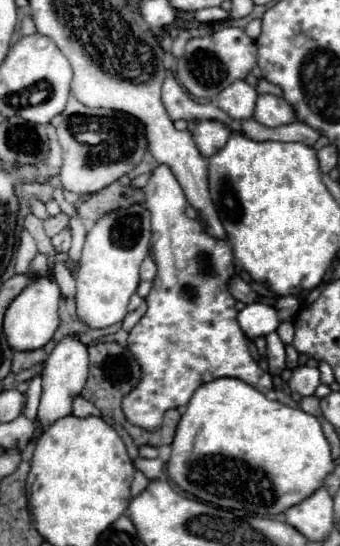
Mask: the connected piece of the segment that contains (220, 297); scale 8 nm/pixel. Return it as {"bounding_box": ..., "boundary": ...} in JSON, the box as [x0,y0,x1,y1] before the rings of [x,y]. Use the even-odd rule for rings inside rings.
{"bounding_box":[121,166,273,430],"boundary":[[[157,166],[153,170],[153,176],[149,184],[143,188],[145,192],[145,206],[151,214],[151,258],[157,264],[157,276],[153,280],[153,288],[149,292],[147,300],[147,312],[141,316],[141,320],[133,326],[127,338],[127,348],[133,354],[133,358],[141,366],[141,380],[137,386],[131,388],[129,394],[123,396],[121,408],[125,418],[143,430],[159,430],[163,424],[163,416],[169,408],[181,408],[187,406],[193,392],[215,378],[231,376],[239,378],[259,392],[269,392],[273,388],[273,380],[267,372],[263,372],[257,362],[251,358],[249,344],[251,340],[243,334],[243,330],[237,324],[237,310],[235,310],[235,298],[229,292],[229,282],[235,274],[233,258],[231,258],[231,246],[221,240],[209,236],[203,226],[197,220],[187,218],[185,214],[185,194],[177,182],[177,178],[167,170],[167,166]],[[187,288],[193,288],[193,298],[187,296]]]}

